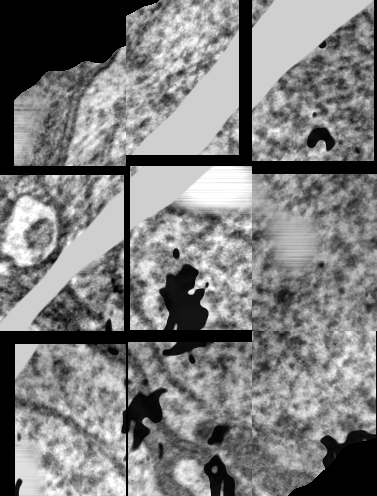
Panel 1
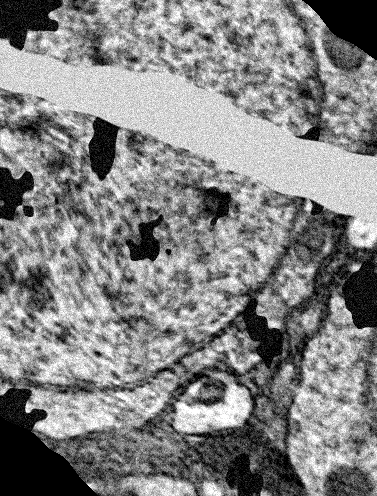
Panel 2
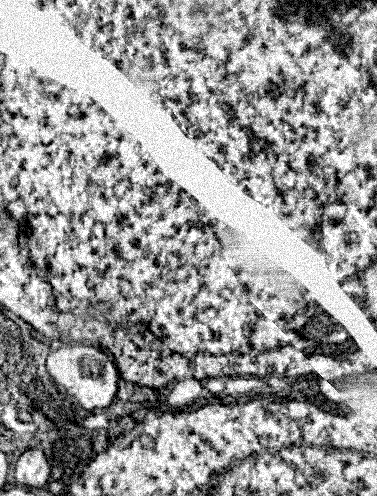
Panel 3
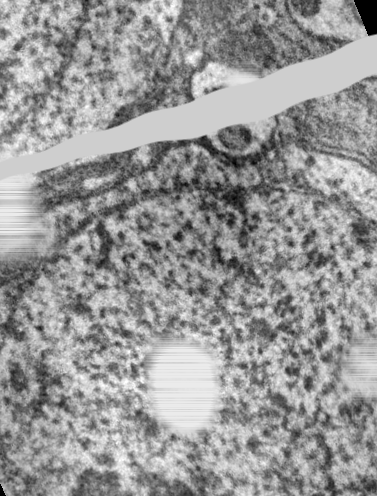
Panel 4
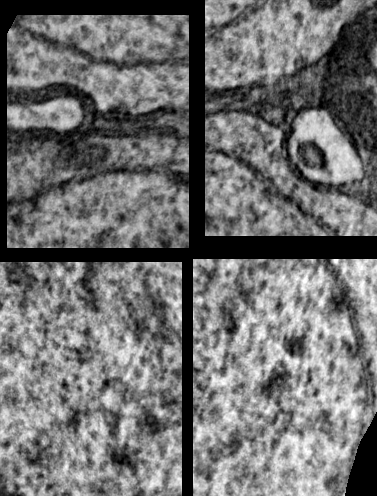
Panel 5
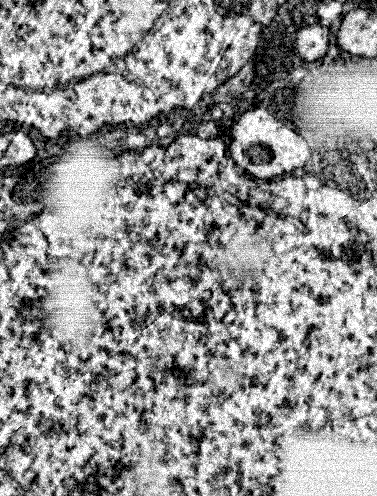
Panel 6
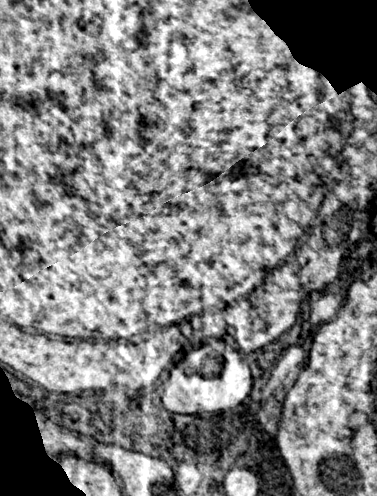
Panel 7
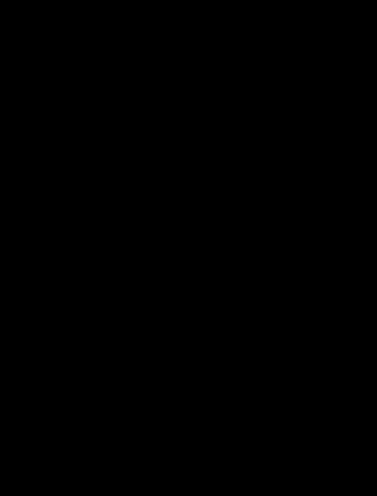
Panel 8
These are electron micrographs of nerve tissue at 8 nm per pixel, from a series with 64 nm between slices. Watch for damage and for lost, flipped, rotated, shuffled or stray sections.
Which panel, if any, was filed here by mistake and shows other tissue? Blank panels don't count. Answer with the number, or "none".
none

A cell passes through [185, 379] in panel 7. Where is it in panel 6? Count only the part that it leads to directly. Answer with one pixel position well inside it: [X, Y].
[266, 148]

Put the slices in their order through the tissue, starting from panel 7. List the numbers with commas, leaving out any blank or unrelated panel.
7, 2, 5, 6, 3, 4, 1

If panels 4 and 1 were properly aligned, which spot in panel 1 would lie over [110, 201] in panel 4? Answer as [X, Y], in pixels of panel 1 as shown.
[150, 360]

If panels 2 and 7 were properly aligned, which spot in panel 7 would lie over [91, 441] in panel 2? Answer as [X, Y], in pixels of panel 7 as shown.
[80, 400]

